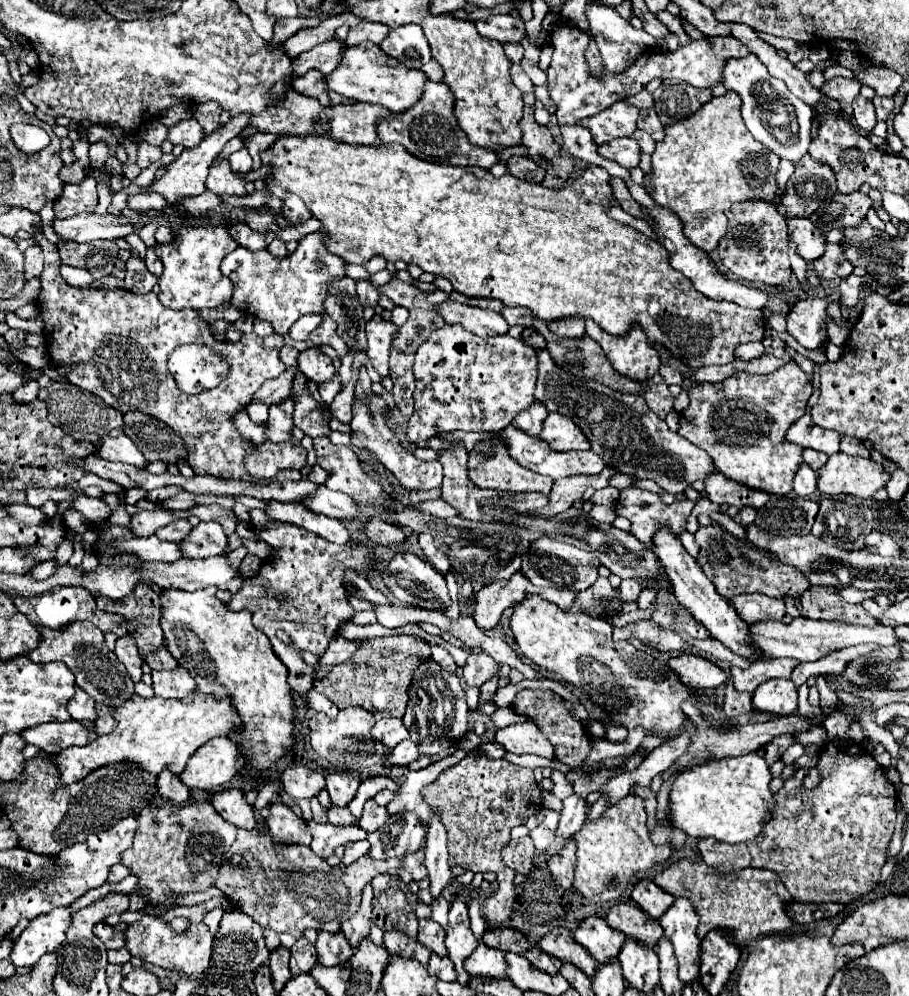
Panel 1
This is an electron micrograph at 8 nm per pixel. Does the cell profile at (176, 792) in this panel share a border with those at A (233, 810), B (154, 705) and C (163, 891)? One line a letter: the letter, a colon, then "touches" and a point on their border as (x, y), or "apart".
A: apart
B: touches (170, 770)
C: touches (177, 804)

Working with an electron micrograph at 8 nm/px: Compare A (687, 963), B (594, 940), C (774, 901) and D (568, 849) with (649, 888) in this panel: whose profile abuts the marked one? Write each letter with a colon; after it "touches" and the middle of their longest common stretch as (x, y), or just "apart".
A: touches (666, 909)
B: apart
C: touches (663, 889)
D: apart

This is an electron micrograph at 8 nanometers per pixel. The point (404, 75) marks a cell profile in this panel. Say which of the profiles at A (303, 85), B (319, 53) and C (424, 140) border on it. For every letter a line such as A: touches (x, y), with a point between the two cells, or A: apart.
A: touches (325, 84)
B: touches (339, 64)
C: touches (416, 103)

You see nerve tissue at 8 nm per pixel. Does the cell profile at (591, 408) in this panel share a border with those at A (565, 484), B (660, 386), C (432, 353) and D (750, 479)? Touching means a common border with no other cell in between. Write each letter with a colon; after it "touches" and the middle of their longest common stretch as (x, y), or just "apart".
A: touches (613, 467)
B: touches (655, 414)
C: touches (537, 376)
D: touches (699, 447)

